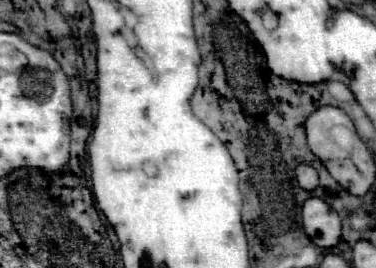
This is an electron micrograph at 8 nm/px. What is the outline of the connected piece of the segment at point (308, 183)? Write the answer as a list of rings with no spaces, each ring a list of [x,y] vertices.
[[[299,164],[297,166],[297,182],[301,188],[305,190],[315,190],[317,184],[319,184],[319,176],[317,176],[317,170],[309,164]]]

